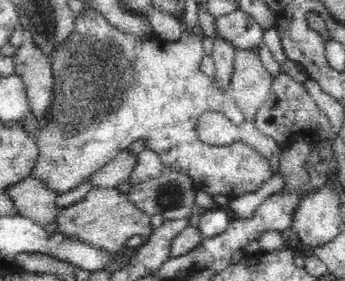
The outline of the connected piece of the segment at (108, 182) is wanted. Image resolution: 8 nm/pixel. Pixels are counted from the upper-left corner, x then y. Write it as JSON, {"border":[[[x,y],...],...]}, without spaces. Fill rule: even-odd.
{"border":[[[123,150],[107,166],[103,166],[101,170],[95,170],[95,174],[89,176],[85,182],[93,190],[95,188],[117,188],[129,180],[129,174],[135,168],[135,164],[137,164],[137,158],[129,150]]]}

